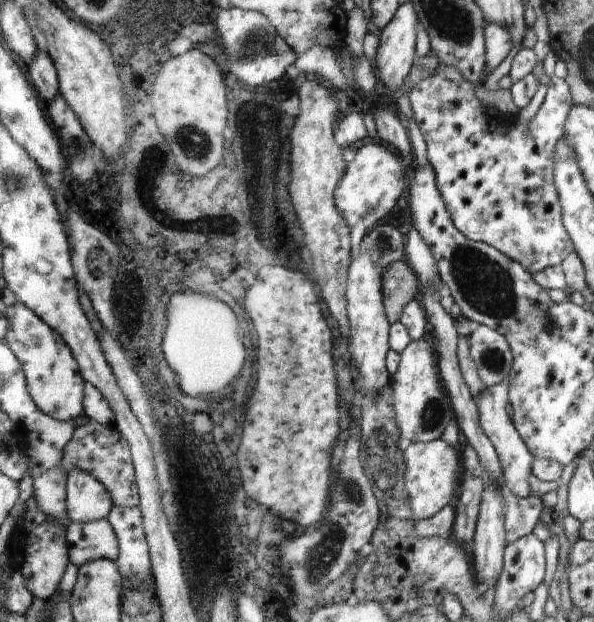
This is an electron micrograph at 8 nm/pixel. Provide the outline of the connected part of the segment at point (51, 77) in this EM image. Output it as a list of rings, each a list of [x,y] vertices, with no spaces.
[[[38,49],[34,58],[28,63],[28,72],[31,74],[31,79],[34,81],[38,93],[43,96],[45,101],[51,103],[59,91],[58,75],[53,60],[47,53]]]

